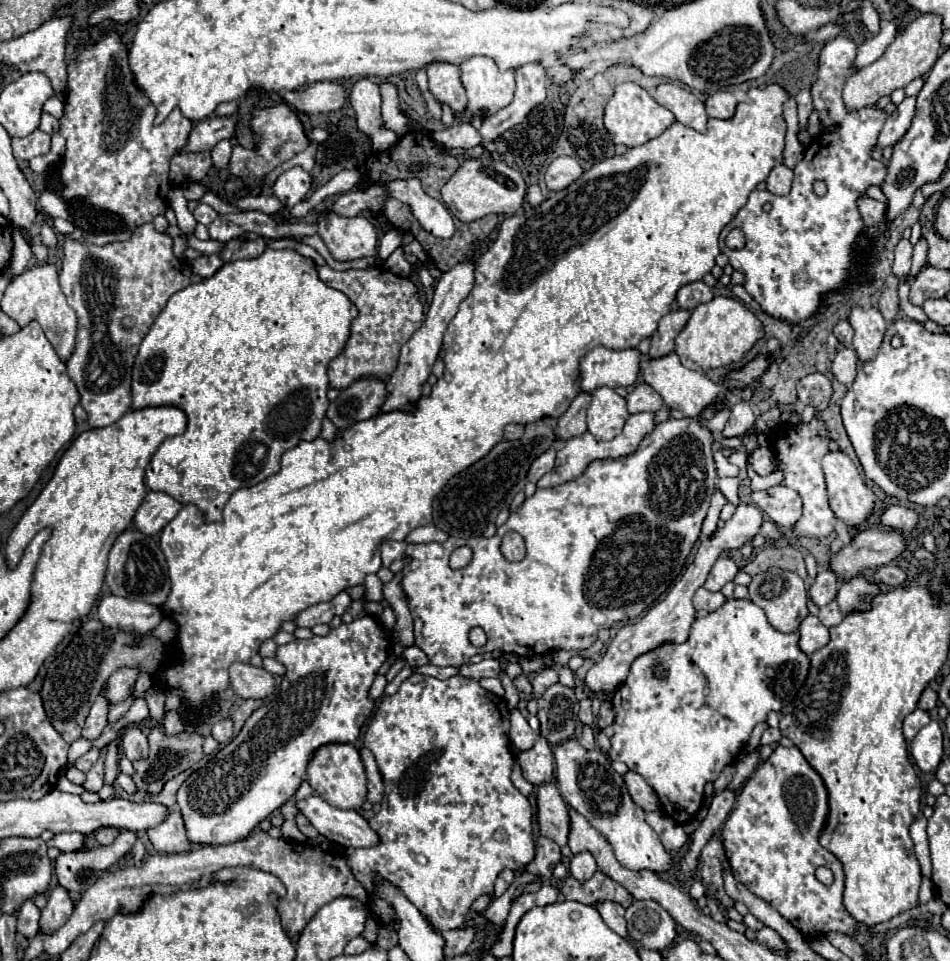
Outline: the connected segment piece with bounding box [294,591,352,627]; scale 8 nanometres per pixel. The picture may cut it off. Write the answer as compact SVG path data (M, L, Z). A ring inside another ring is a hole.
M342 591L326 603L316 603L304 609L294 621L298 623L298 627L314 627L318 623L330 623L332 617L342 615L350 607L350 603L352 603L352 597L346 591Z

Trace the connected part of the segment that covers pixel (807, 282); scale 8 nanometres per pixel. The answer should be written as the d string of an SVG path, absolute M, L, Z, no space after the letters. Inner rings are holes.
M842 35L828 41L820 51L818 77L810 93L822 123L822 133L810 143L804 159L794 167L790 193L784 197L768 191L750 193L748 203L736 215L738 227L746 235L746 245L740 251L732 251L724 245L724 237L732 229L732 223L720 235L722 253L728 255L730 265L736 271L744 273L744 289L762 307L762 311L792 325L814 317L820 309L822 295L848 289L850 285L874 283L870 273L874 243L864 237L864 223L856 201L870 185L882 185L886 177L886 165L872 159L872 151L876 149L876 141L888 113L876 105L868 105L858 111L846 109L842 101L842 87L846 79L858 71L854 67L856 51L858 45ZM812 179L820 179L828 185L824 197L814 193ZM766 203L772 205L770 211L762 209Z

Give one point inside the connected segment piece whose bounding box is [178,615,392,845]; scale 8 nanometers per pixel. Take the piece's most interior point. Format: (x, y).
(323, 699)

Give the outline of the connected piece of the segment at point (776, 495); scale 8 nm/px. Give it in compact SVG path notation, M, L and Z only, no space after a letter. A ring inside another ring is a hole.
M774 485L766 491L752 491L750 499L782 529L794 527L802 515L800 495L786 485Z

